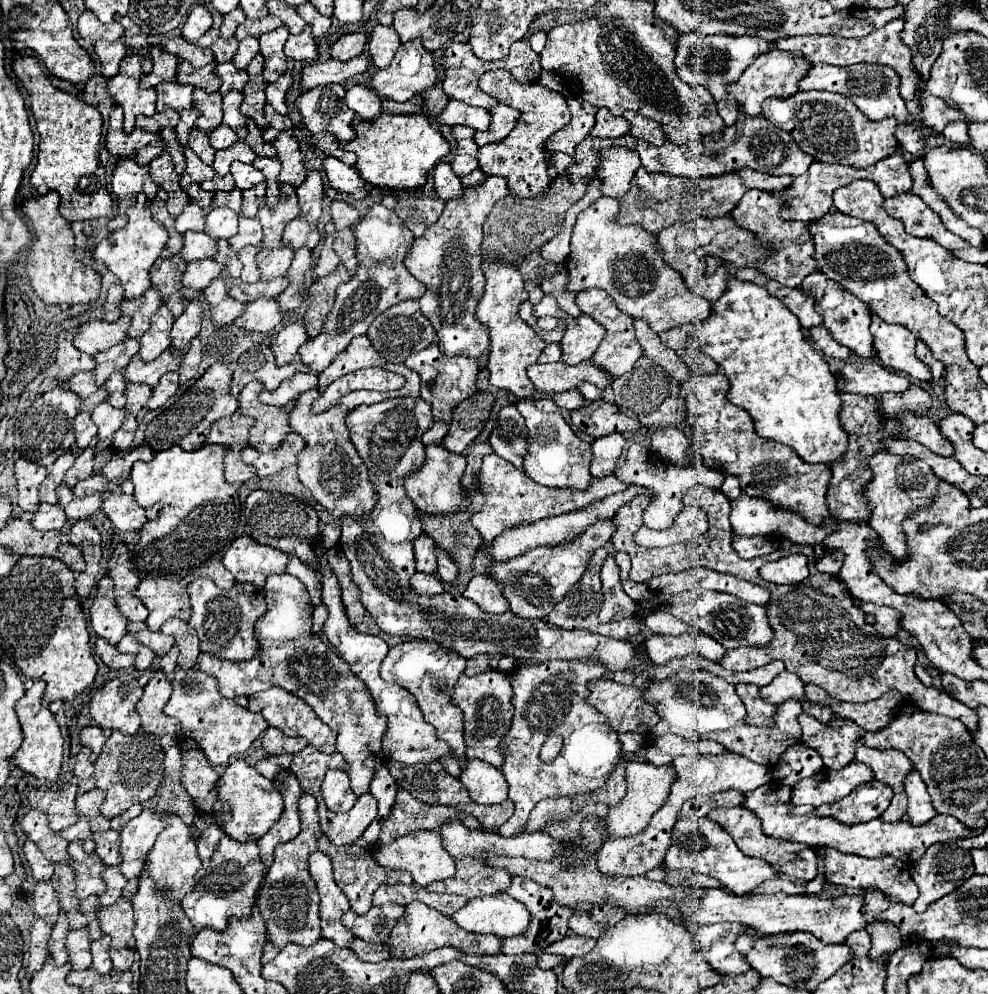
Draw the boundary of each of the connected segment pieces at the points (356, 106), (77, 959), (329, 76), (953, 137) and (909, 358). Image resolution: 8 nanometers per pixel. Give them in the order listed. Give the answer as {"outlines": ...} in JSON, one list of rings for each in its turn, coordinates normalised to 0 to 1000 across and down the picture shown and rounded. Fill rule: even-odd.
{"outlines":[[[[360,85],[350,93],[350,105],[366,121],[379,121],[385,117],[385,97],[368,85]]],[[[87,932],[69,938],[67,954],[69,954],[73,976],[87,976],[87,974],[91,974],[93,960],[91,960],[91,942],[89,942],[89,934]]],[[[364,54],[350,62],[344,60],[318,62],[306,70],[306,87],[310,91],[316,91],[320,87],[334,85],[334,82],[348,82],[360,74],[370,72],[372,68],[374,68],[374,58],[370,54]]],[[[970,121],[966,125],[960,125],[955,129],[955,139],[960,139],[962,143],[970,145],[970,147],[980,147],[982,145],[982,137],[980,137],[980,125],[976,121]]],[[[883,316],[881,334],[885,338],[887,358],[897,370],[915,374],[931,384],[941,382],[941,372],[925,358],[927,338],[921,332],[909,326],[897,326],[887,316]]]]}

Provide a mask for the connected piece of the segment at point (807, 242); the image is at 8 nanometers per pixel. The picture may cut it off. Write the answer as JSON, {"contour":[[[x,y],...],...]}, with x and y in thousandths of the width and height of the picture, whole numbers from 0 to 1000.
{"contour":[[[757,191],[751,201],[747,203],[747,207],[741,211],[743,221],[747,223],[749,229],[755,229],[763,235],[767,235],[769,241],[779,241],[785,249],[783,256],[783,266],[781,262],[777,262],[777,266],[771,268],[773,278],[794,286],[794,288],[810,288],[812,282],[828,272],[828,266],[824,262],[824,241],[820,235],[820,223],[808,223],[808,221],[791,221],[789,213],[794,209],[794,203],[787,197],[775,195],[771,191]]]}

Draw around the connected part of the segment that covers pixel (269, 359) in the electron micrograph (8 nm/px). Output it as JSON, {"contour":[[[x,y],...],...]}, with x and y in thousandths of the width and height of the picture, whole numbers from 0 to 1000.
{"contour":[[[261,348],[261,350],[247,354],[237,364],[237,382],[235,382],[233,394],[237,398],[241,398],[243,392],[255,382],[265,384],[267,390],[271,390],[271,392],[279,392],[285,382],[296,380],[298,376],[310,374],[310,372],[314,372],[314,368],[308,366],[304,360],[294,366],[281,368],[277,354],[271,348]]]}

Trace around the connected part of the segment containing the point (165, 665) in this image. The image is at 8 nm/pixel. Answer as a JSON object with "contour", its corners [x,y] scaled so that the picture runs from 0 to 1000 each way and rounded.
{"contour":[[[176,650],[176,652],[174,652],[170,658],[168,658],[168,660],[164,660],[164,662],[162,662],[162,672],[164,672],[168,678],[174,678],[174,676],[176,676],[180,658],[182,658],[182,654]]]}

